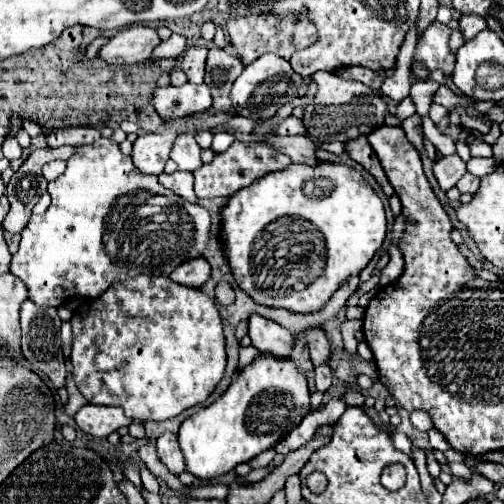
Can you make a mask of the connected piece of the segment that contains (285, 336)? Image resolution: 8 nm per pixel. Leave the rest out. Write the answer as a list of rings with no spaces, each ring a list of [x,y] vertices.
[[[252,314],[248,322],[250,322],[248,334],[252,338],[254,348],[258,348],[262,354],[274,354],[280,358],[286,358],[290,354],[296,338],[290,336],[290,332],[284,326],[258,314]]]

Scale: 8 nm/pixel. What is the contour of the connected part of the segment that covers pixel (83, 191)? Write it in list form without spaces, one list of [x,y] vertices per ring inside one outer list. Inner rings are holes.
[[[110,138],[74,146],[74,154],[66,162],[66,172],[48,184],[48,194],[52,196],[50,208],[42,216],[30,218],[10,264],[10,272],[28,286],[28,298],[34,302],[60,306],[76,296],[98,298],[114,282],[126,282],[140,274],[170,276],[184,260],[200,258],[208,248],[208,210],[164,188],[158,176],[142,174],[132,158],[122,154]],[[192,222],[196,222],[196,242],[192,242]]]

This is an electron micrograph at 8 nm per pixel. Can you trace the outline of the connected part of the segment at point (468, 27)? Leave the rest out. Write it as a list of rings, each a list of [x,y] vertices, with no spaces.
[[[464,14],[464,16],[460,16],[460,32],[464,34],[466,40],[474,38],[484,28],[486,28],[486,22],[484,22],[482,16],[478,16],[478,14]]]

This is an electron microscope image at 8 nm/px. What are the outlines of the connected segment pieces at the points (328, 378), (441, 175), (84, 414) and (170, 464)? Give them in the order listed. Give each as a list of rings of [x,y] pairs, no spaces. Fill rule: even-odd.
[[[320,365],[314,371],[317,391],[322,393],[326,392],[332,385],[332,369],[328,365]]]
[[[458,154],[442,156],[438,162],[434,162],[434,176],[438,180],[438,186],[446,192],[456,186],[456,182],[466,174],[466,162]]]
[[[96,404],[82,406],[74,416],[74,420],[80,430],[98,438],[106,438],[110,432],[116,432],[120,426],[132,424],[132,420],[124,414],[124,410],[112,406],[96,406]]]
[[[164,432],[158,440],[156,440],[156,448],[158,448],[158,456],[162,460],[162,464],[172,472],[172,474],[182,474],[184,472],[184,460],[182,460],[182,450],[178,446],[178,438],[172,432]]]

